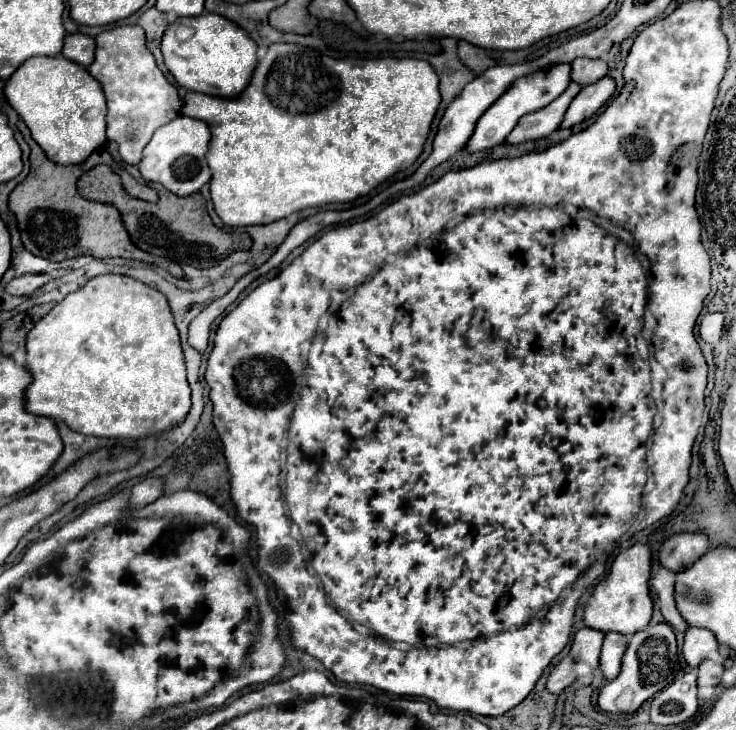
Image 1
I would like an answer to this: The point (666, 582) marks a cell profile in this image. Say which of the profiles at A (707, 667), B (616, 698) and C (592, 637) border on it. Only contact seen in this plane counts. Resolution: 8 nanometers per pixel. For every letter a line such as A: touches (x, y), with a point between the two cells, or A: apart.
A: apart
B: touches (669, 625)
C: apart

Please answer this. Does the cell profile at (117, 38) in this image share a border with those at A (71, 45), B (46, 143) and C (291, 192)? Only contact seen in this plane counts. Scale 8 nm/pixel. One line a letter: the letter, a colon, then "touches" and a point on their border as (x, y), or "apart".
A: touches (94, 52)
B: touches (104, 98)
C: touches (181, 106)

